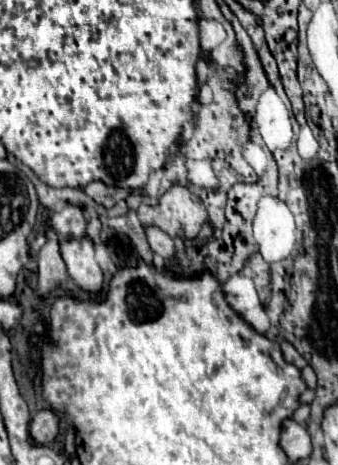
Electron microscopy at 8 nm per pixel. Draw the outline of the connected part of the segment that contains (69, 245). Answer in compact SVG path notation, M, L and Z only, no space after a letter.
M91 239L61 241L61 255L67 265L69 277L89 293L99 293L103 287L103 271L95 261L95 251Z

